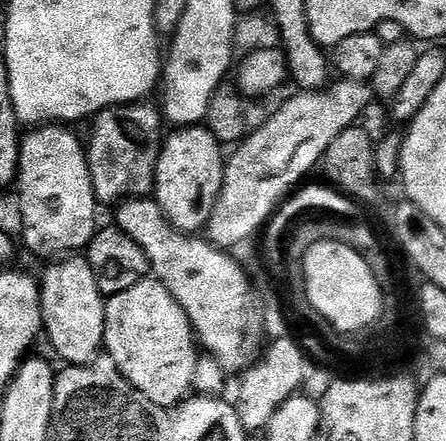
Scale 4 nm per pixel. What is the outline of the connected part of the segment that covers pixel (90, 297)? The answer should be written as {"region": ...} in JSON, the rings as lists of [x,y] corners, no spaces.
{"region":[[[73,256],[68,260],[57,260],[45,270],[45,275],[40,275],[41,288],[41,320],[43,334],[53,345],[53,350],[62,358],[62,363],[71,366],[88,366],[93,358],[102,349],[105,341],[105,303],[106,295],[102,294],[99,284],[95,284],[95,272],[91,272],[88,261],[81,256]]]}

